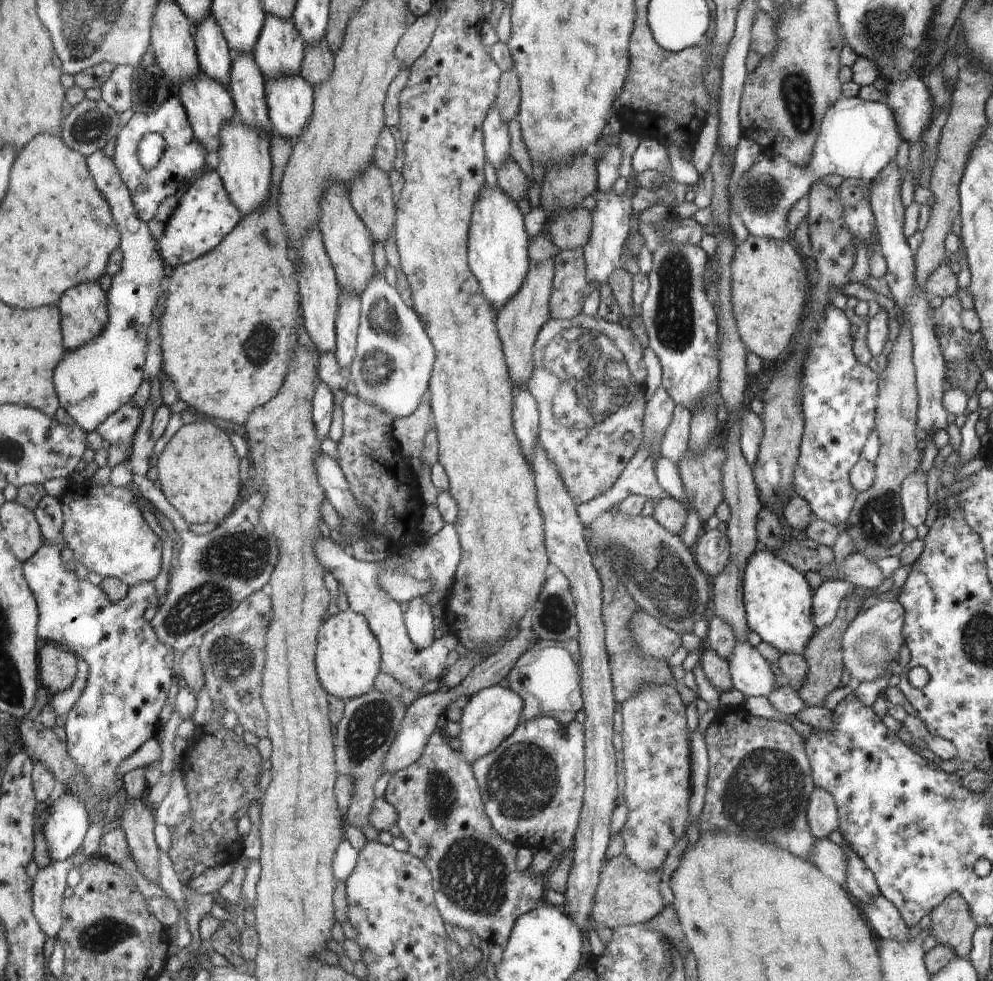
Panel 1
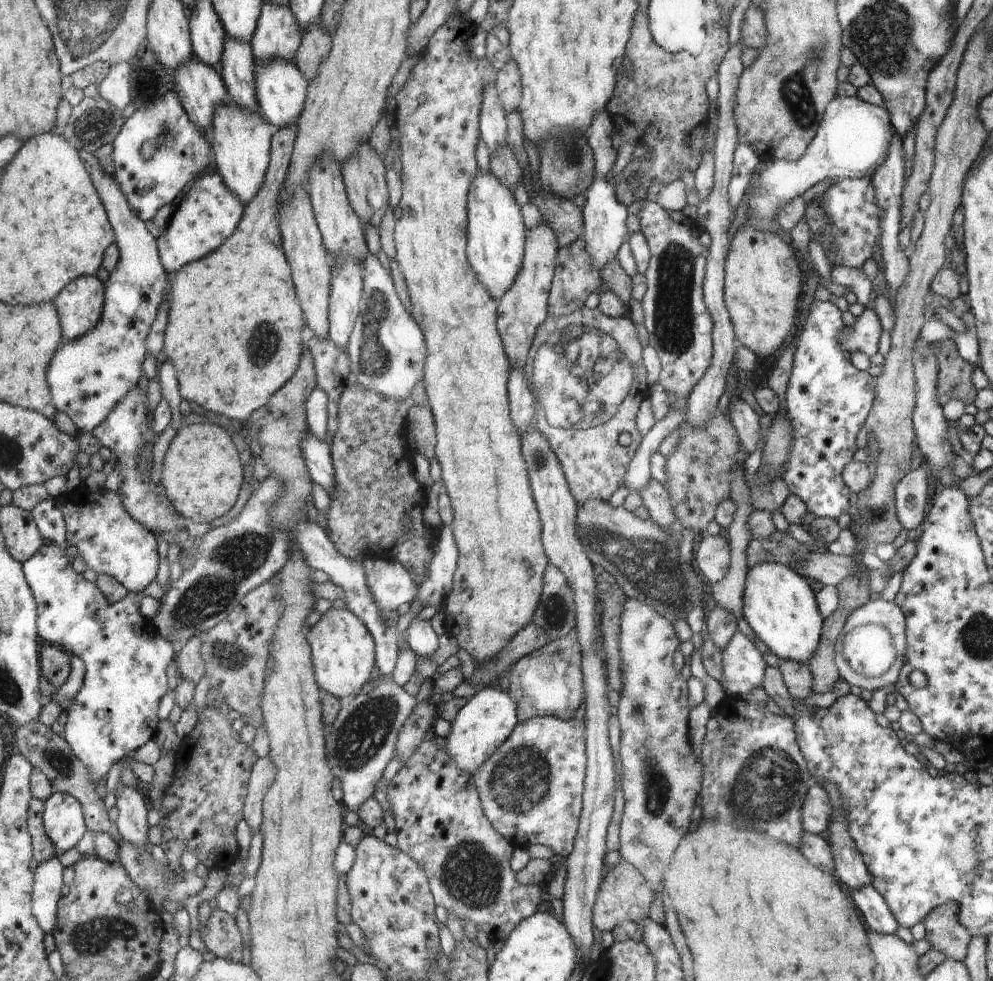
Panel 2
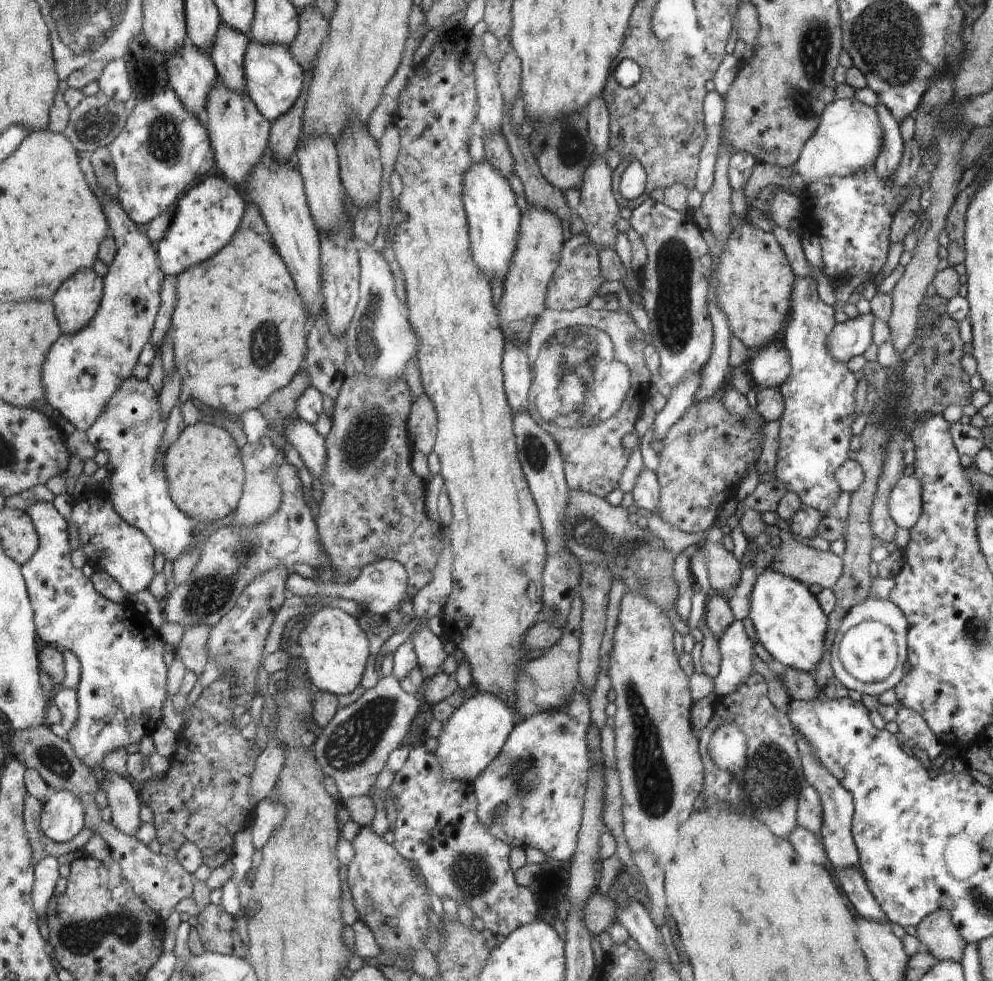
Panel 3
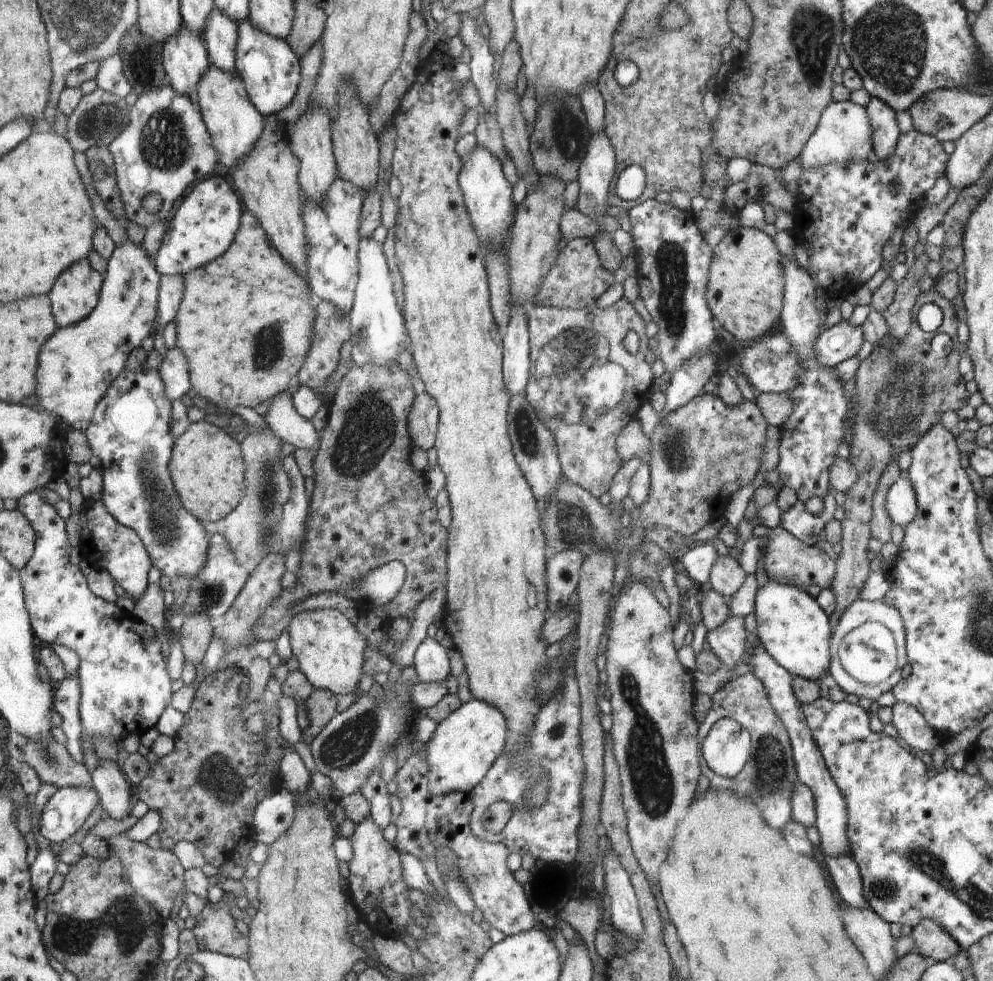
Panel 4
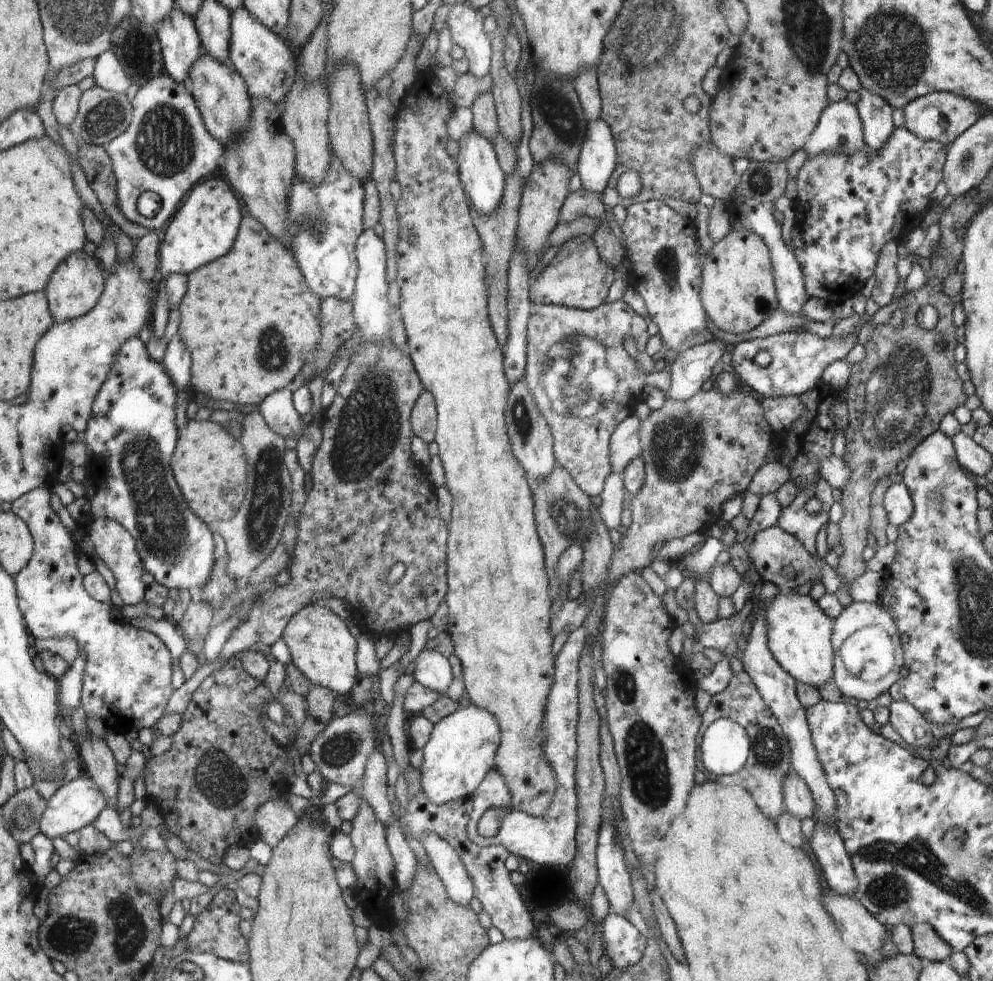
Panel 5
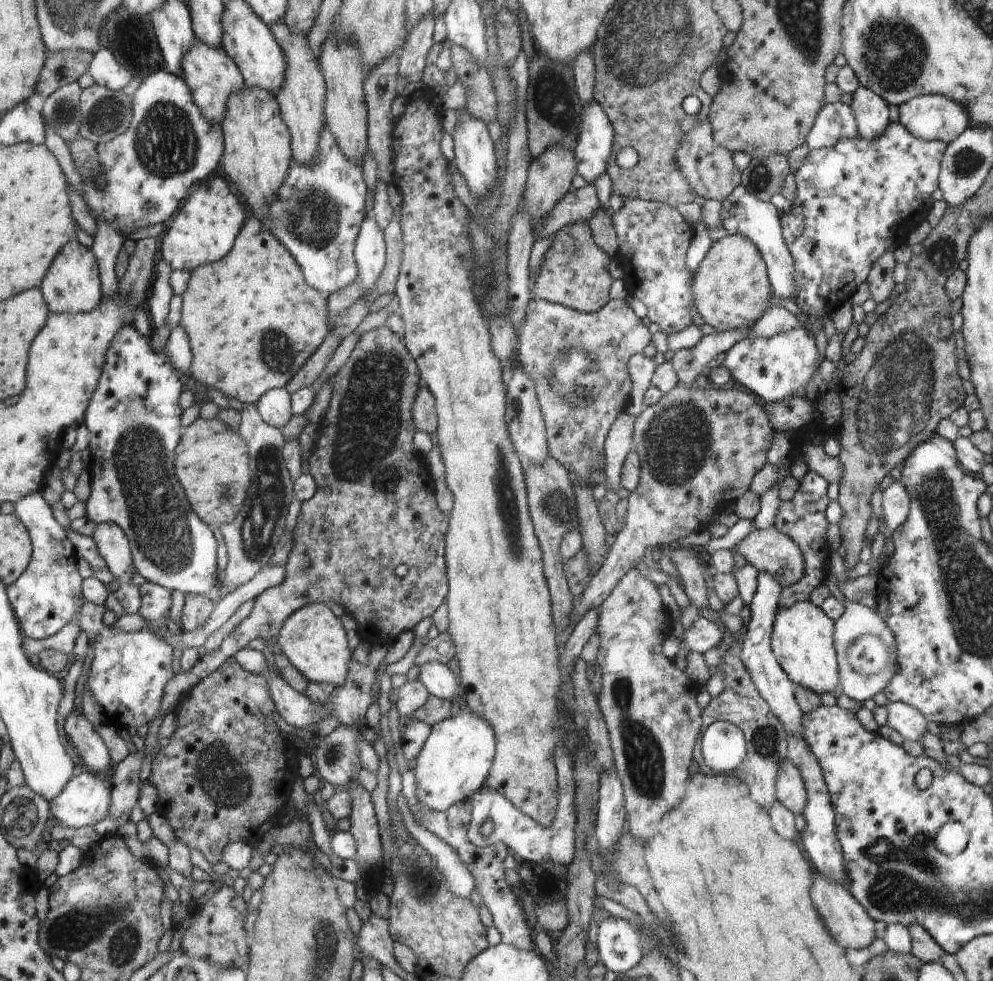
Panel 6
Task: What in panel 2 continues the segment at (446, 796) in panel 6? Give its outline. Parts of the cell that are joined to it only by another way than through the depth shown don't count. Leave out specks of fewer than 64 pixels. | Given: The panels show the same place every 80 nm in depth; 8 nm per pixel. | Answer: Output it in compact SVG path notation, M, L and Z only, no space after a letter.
M495 684L485 686L459 710L451 722L449 735L445 738L446 745L442 749L454 759L460 770L473 774L511 736L518 724L518 703L514 698Z

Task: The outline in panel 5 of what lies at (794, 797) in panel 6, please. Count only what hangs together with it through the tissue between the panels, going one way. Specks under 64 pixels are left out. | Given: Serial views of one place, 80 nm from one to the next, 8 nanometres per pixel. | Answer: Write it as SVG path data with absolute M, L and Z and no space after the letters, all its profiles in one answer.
M794 770L784 777L783 795L784 806L792 816L802 821L816 814L814 795L804 778Z

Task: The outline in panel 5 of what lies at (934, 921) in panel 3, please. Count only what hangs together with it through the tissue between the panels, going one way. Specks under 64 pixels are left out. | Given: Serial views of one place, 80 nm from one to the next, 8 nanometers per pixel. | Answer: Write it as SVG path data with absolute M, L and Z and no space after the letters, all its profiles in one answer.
M918 923L911 927L913 936L913 954L925 963L942 961L951 955L952 950L928 923Z

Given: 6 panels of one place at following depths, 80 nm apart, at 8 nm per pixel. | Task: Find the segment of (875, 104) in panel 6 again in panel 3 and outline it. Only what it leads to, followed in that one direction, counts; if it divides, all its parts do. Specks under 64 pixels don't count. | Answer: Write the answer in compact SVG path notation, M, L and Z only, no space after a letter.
M881 103L874 107L874 110L880 116L880 126L884 128L884 146L873 167L880 178L892 180L892 174L902 160L905 142L894 116Z

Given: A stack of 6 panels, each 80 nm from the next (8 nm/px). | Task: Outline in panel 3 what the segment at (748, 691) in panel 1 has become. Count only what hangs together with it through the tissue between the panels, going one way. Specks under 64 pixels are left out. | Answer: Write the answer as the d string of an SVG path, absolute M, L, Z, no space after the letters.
M740 620L732 622L732 626L728 626L728 630L724 630L724 634L717 640L721 670L713 679L713 684L714 695L722 698L730 692L740 690L740 686L744 686L744 682L754 676L753 663L756 652Z

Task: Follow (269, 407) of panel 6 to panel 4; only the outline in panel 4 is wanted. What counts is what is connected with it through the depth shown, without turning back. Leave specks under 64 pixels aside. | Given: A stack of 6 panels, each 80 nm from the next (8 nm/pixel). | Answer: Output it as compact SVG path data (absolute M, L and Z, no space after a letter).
M292 390L276 394L272 397L270 410L265 414L264 420L267 427L283 442L294 444L296 448L306 448L317 452L319 434L308 419L302 418L293 405Z

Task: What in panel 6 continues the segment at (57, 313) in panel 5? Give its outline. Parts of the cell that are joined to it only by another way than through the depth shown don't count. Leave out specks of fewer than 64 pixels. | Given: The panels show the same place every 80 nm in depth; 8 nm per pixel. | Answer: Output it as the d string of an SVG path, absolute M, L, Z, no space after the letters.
M79 241L72 242L60 258L56 258L56 266L52 266L52 274L48 278L43 278L39 289L50 307L50 312L90 312L96 309L102 298L100 290L100 274L98 274L96 255L92 254L92 249L82 245Z

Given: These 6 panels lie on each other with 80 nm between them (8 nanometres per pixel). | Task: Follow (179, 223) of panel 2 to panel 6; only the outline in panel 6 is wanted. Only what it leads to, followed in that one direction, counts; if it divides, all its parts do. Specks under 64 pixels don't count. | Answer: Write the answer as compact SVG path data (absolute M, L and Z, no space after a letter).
M222 177L209 178L206 182L201 182L196 190L192 191L188 200L180 207L176 218L172 220L163 239L161 258L171 264L173 270L185 270L189 273L200 265L212 264L227 256L234 248L235 238L242 232L242 222L246 218L246 210L242 202L236 198L236 194L230 192L230 186Z

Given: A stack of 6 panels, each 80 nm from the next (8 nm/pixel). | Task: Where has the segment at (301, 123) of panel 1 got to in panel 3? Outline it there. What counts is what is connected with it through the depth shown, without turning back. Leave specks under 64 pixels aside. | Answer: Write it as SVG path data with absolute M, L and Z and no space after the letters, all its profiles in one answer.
M250 39L247 57L244 58L244 72L247 79L247 94L272 124L276 122L276 118L282 118L284 114L288 114L288 110L292 109L304 90L306 72L286 46L258 44Z

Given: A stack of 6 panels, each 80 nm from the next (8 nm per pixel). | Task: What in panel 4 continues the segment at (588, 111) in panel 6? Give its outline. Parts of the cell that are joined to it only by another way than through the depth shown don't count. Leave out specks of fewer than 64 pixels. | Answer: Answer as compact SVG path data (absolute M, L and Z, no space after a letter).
M602 130L592 134L579 170L579 197L576 208L591 219L602 219L609 206L607 194L613 185L615 150Z

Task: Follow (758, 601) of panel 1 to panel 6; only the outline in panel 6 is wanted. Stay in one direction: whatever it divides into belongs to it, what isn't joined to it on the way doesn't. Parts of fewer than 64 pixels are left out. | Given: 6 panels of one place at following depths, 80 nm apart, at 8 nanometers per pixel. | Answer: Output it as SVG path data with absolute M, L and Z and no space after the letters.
M810 600L800 601L777 612L771 634L771 649L780 668L794 684L809 688L819 695L833 694L839 686L834 634L835 623L821 608L810 604Z

